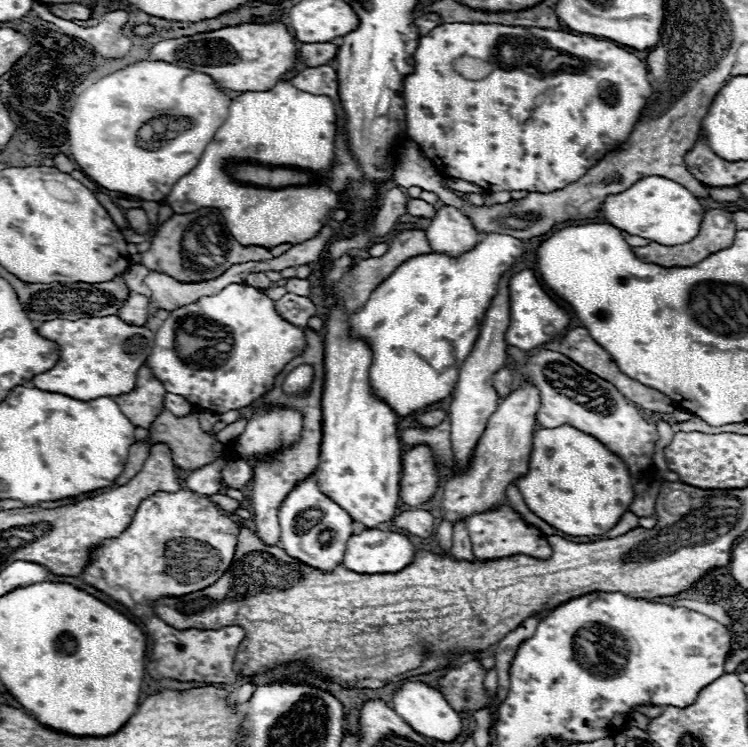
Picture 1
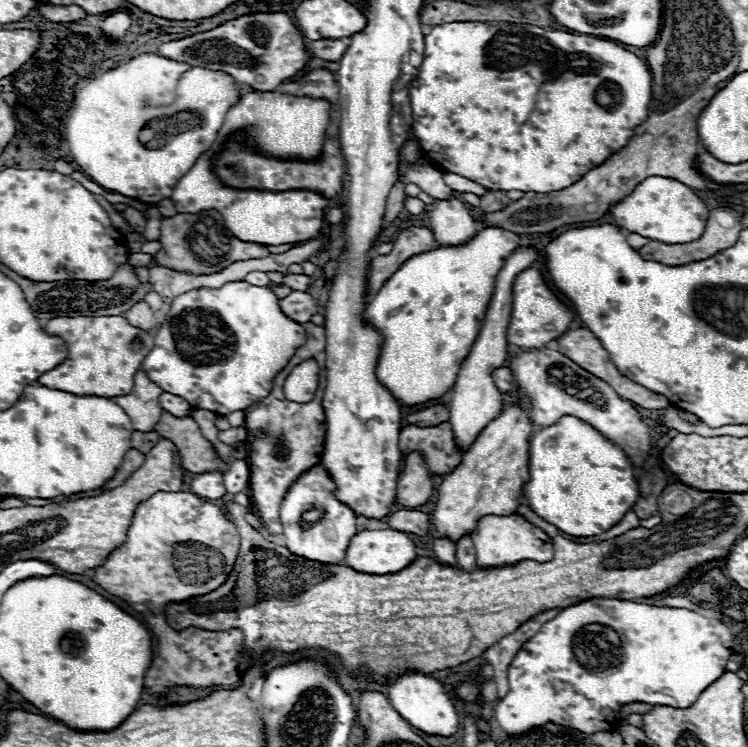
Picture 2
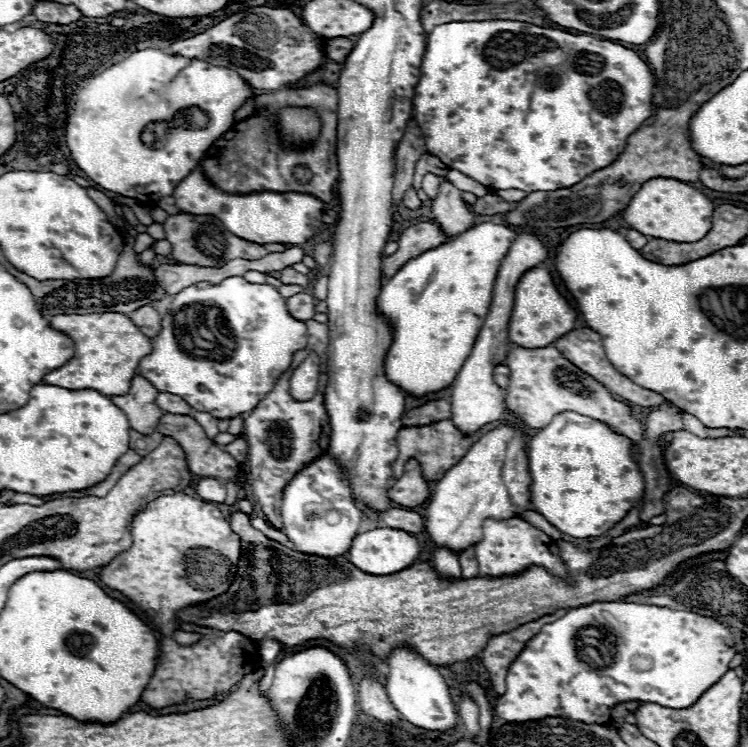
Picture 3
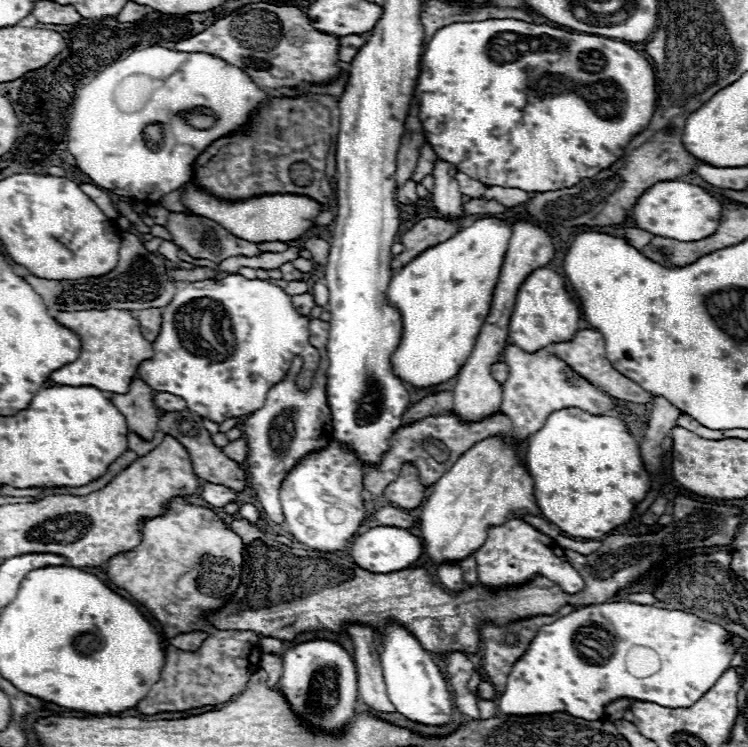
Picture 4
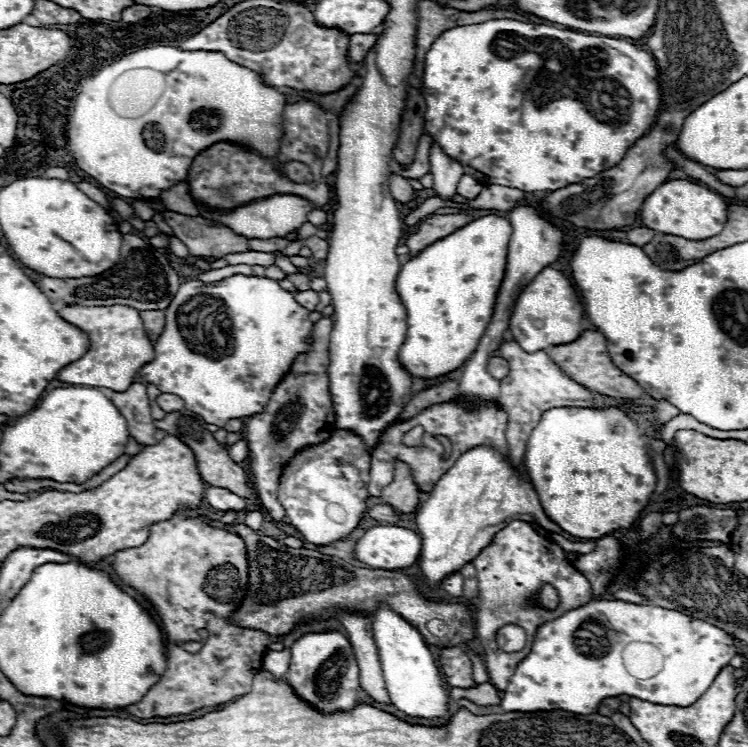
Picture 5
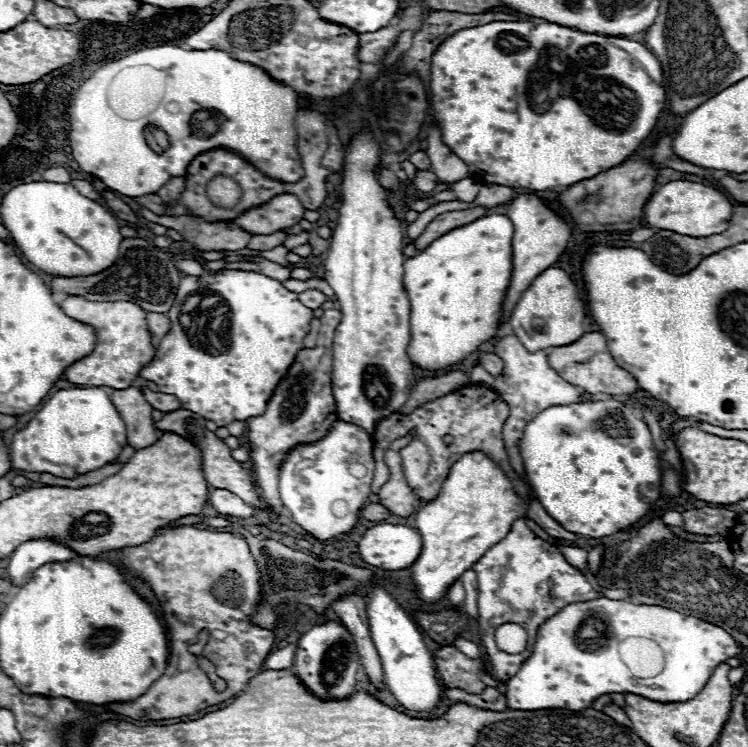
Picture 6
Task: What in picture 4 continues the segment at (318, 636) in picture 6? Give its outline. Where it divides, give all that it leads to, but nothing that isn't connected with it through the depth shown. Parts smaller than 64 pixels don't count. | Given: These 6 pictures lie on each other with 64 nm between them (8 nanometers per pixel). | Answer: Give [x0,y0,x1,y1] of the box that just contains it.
[278,640,358,730]

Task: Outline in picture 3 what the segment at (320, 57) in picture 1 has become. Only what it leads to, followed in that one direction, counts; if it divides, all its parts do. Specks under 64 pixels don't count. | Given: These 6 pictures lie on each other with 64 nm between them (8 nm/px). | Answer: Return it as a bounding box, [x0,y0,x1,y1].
[326,38,354,64]

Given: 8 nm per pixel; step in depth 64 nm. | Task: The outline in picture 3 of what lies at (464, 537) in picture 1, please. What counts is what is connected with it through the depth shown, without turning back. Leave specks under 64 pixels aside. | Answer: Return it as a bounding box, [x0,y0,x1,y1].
[460,548,478,578]

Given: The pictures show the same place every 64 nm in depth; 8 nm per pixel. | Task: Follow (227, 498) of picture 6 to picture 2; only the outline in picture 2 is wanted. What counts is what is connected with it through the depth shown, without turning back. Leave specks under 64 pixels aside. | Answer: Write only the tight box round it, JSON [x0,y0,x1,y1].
[192,472,226,500]

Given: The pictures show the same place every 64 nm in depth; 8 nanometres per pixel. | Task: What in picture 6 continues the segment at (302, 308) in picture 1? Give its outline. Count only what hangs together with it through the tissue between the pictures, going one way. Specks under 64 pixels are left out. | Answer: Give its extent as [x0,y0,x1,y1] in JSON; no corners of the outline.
[298,288,326,310]

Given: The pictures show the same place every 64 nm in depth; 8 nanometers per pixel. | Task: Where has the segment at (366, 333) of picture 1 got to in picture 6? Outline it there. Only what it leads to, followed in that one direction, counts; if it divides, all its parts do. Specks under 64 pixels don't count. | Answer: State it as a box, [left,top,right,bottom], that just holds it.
[404,214,512,370]

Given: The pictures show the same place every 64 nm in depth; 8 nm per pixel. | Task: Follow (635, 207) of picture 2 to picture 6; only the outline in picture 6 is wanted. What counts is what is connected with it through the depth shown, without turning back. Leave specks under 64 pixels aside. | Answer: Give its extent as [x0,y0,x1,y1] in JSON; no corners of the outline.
[644,180,732,236]

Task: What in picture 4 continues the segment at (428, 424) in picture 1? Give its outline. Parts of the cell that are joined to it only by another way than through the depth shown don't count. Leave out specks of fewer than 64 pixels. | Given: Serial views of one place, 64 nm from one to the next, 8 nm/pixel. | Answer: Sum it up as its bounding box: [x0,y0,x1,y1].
[402,390,452,424]

